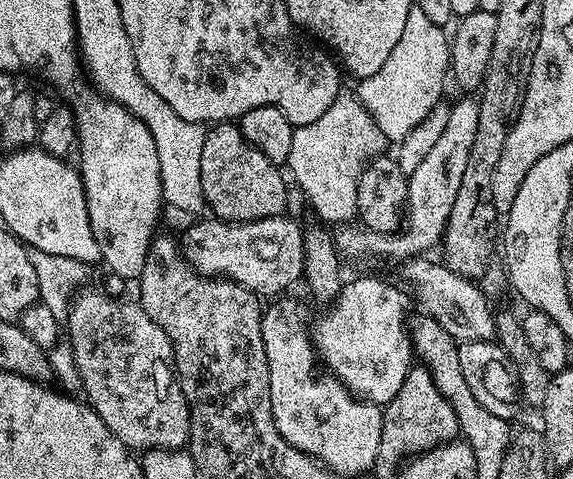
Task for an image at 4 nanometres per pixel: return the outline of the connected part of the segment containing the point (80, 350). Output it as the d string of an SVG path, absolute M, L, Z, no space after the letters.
M81 287L71 297L66 323L68 340L72 343L72 360L76 363L80 384L88 395L87 403L129 450L184 448L190 434L190 414L172 363L170 338L135 299L115 300L88 287Z

